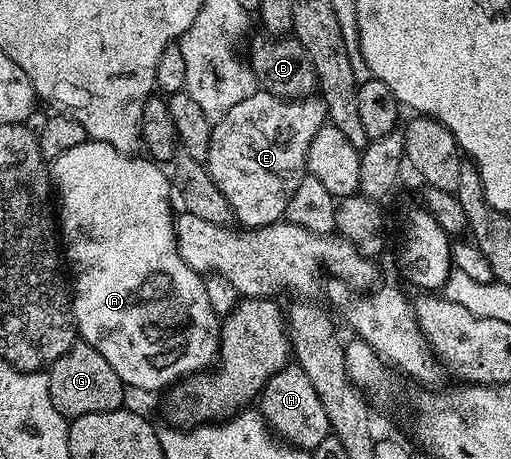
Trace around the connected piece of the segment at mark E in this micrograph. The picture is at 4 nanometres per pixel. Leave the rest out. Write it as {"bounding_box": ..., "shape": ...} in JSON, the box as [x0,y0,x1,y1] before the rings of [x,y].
{"bounding_box":[203,90,326,229],"shape":[[[258,90],[251,98],[243,98],[239,106],[231,106],[231,110],[227,110],[227,114],[213,124],[211,146],[203,163],[209,169],[215,186],[219,186],[219,194],[227,198],[233,219],[242,229],[271,226],[284,217],[291,194],[295,194],[299,182],[307,175],[307,150],[315,134],[319,134],[326,124],[325,104],[320,95],[284,100],[264,90]]]}

